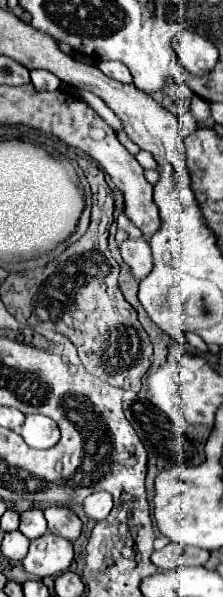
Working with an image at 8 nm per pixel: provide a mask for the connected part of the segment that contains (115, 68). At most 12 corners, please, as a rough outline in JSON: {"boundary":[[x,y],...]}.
{"boundary":[[99,61],[99,67],[111,79],[133,83],[129,69],[121,61]]}

